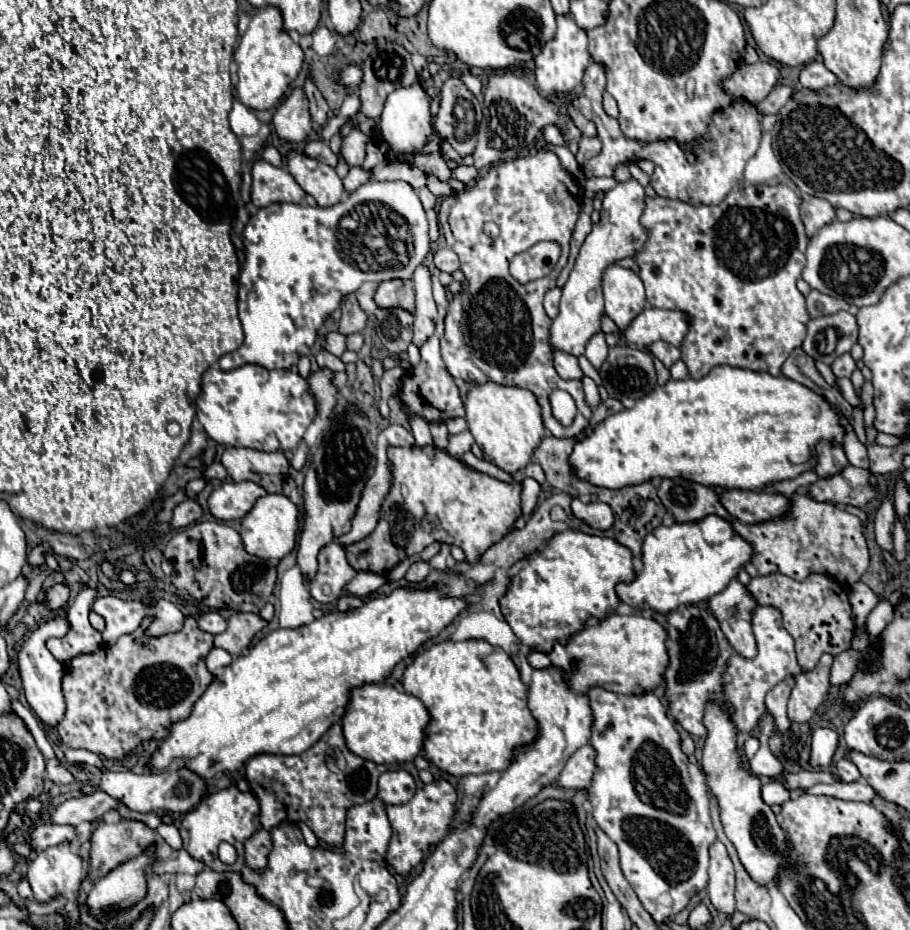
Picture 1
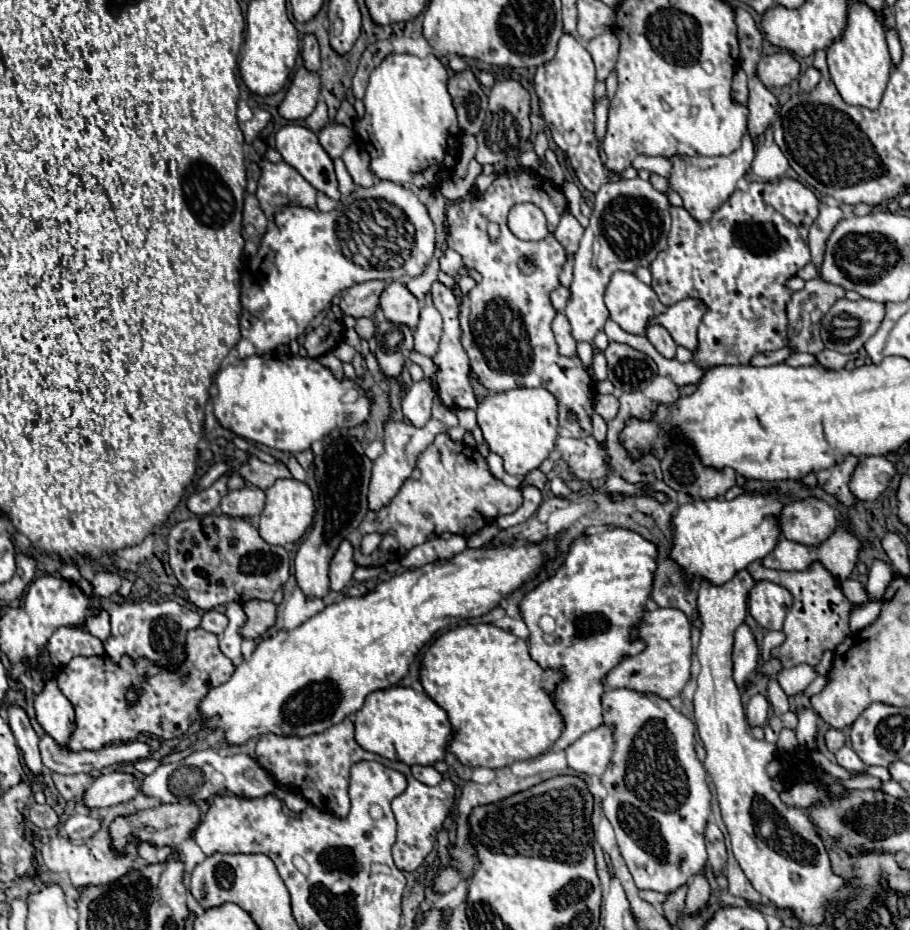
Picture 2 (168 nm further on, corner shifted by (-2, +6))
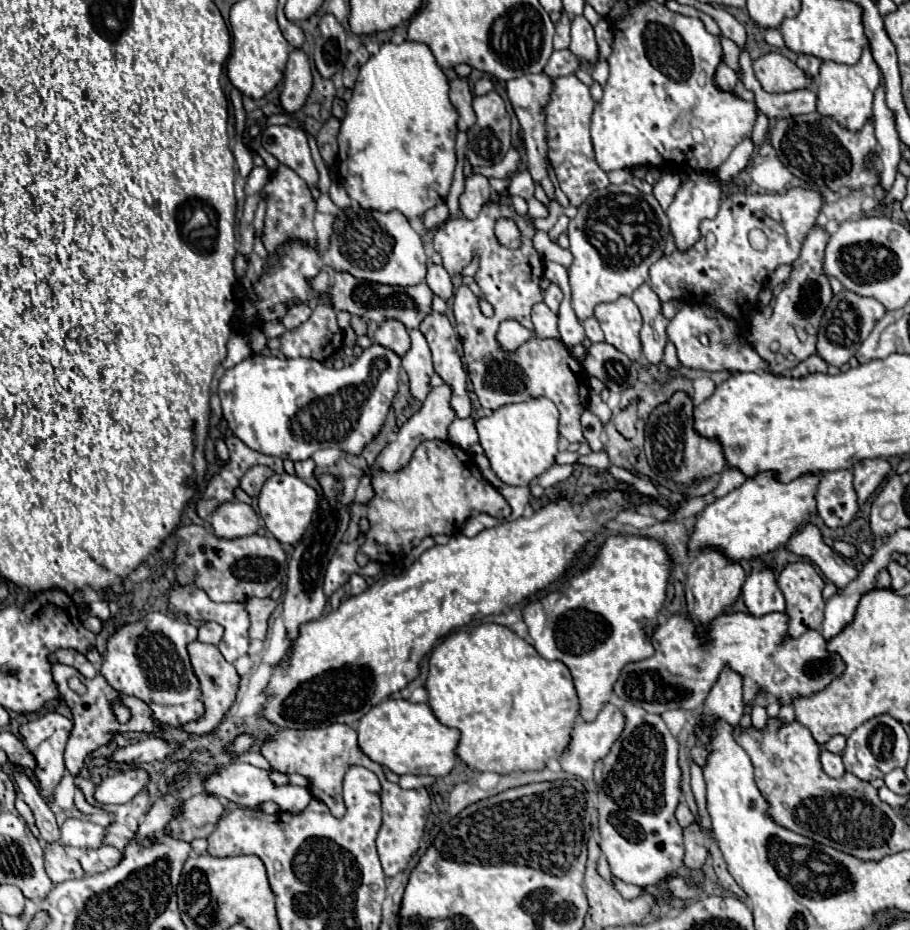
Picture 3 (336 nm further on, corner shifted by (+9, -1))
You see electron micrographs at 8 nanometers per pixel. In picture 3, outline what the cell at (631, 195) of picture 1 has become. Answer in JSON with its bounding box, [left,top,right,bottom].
[567,183,669,321]

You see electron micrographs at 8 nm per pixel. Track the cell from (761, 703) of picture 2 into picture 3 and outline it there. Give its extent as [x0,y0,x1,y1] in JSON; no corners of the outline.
[613,613,843,713]

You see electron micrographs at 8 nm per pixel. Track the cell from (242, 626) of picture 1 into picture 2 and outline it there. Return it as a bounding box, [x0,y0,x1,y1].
[242,600,276,638]

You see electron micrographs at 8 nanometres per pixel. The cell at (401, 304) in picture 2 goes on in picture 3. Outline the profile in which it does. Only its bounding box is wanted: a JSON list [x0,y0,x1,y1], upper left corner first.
[373,319,409,355]

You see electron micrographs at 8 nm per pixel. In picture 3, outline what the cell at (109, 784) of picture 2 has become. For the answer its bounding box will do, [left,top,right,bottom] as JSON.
[95,769,149,803]

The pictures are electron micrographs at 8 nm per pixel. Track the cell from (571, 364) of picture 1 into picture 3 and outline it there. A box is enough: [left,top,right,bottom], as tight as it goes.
[533,303,559,339]

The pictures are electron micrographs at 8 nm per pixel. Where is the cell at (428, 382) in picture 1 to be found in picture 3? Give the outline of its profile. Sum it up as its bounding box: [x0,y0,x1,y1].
[421,311,471,419]

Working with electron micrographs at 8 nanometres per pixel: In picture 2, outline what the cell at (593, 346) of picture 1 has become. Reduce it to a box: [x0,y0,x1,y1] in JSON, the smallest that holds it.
[592,350,606,382]

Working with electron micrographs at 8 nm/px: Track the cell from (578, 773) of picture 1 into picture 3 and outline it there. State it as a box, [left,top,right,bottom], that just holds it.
[559,703,625,779]

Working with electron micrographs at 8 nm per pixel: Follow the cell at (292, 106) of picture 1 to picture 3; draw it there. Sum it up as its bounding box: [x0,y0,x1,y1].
[281,49,311,113]

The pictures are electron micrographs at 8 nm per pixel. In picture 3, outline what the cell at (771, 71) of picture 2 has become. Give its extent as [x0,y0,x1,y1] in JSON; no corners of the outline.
[753,53,811,93]

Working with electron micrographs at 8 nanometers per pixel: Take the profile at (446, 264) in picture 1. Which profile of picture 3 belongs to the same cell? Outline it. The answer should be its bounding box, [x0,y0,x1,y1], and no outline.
[427,263,453,299]

